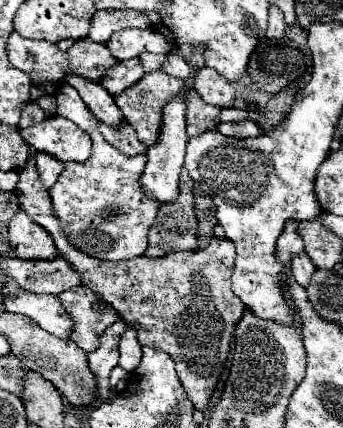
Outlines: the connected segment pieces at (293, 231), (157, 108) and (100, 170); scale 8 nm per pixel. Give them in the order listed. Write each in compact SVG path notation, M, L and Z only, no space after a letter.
M287 221L283 233L281 233L279 239L277 239L275 257L277 257L279 263L285 265L285 273L291 271L291 261L293 261L295 257L299 257L299 255L305 253L303 239L301 239L299 233L297 233L299 223L301 223L301 221Z
M153 71L153 73L145 73L133 87L125 89L119 97L115 97L115 103L121 107L125 119L129 121L129 125L133 125L137 137L143 141L143 145L151 147L159 141L161 135L161 127L163 127L163 107L167 105L167 101L171 101L177 93L183 93L185 85L181 79L169 77L163 71Z
M65 85L65 89L57 93L57 115L77 123L83 131L89 133L93 141L89 161L65 165L55 189L49 189L55 217L59 219L69 243L91 257L109 261L143 255L147 249L147 231L157 215L157 205L153 205L153 201L145 201L141 187L137 185L137 177L145 167L145 153L125 157L115 147L111 147L101 137L97 117L71 85Z

